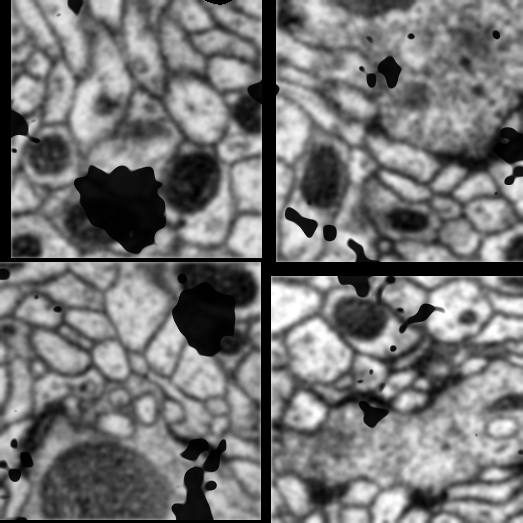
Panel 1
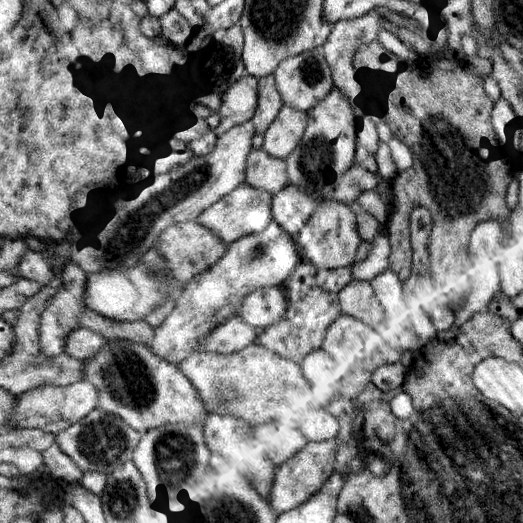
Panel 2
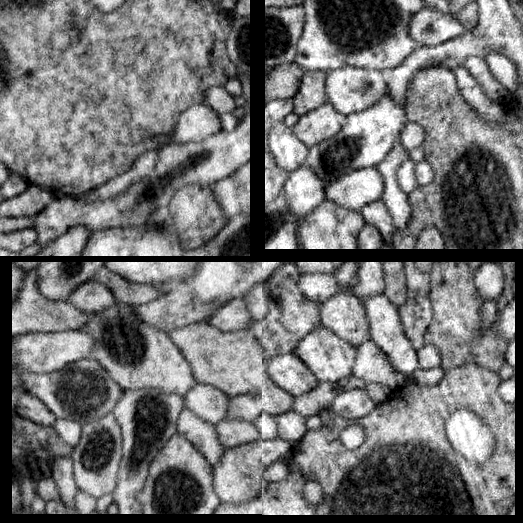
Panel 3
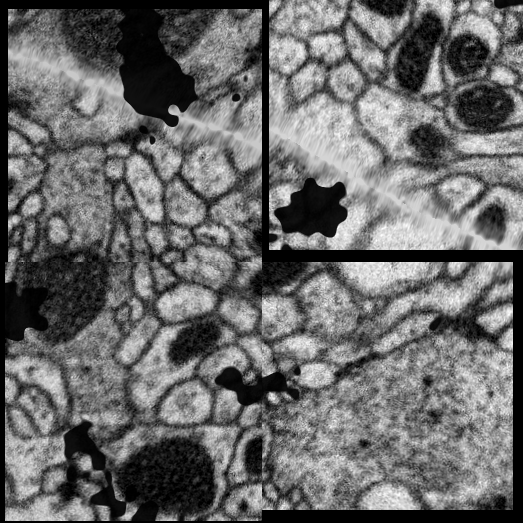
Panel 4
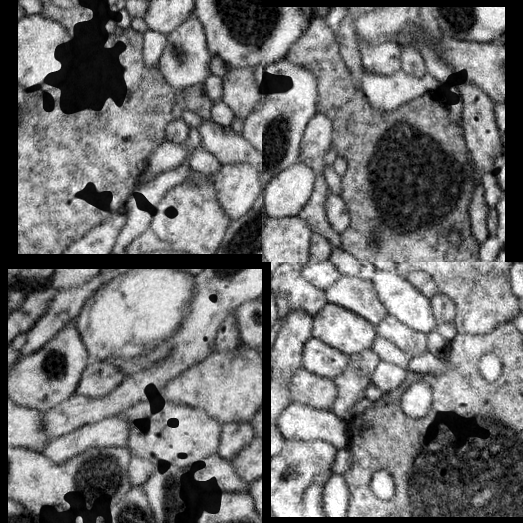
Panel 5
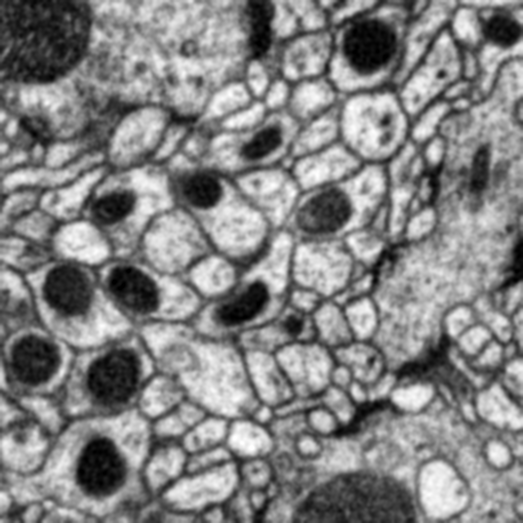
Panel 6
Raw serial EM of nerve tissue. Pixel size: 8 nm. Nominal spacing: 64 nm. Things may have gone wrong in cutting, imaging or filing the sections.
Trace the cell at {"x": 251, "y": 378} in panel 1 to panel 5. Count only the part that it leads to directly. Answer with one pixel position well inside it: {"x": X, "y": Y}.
{"x": 360, "y": 295}

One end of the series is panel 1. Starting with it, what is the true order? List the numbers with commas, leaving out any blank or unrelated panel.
1, 6, 2, 3, 4, 5

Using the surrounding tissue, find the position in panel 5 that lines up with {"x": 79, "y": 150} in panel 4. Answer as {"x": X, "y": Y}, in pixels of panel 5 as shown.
{"x": 485, "y": 317}

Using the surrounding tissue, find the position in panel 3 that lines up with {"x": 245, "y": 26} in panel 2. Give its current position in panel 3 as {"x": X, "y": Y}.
{"x": 309, "y": 13}

